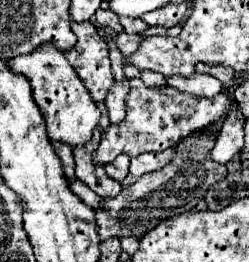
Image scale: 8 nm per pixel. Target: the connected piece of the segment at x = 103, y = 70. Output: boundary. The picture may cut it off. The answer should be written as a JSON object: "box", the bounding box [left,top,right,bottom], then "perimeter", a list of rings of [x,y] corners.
{"box":[64,21,114,101],"perimeter":[[[88,21],[84,25],[72,23],[72,31],[78,37],[78,43],[64,55],[88,87],[92,99],[104,101],[110,85],[114,83],[108,45],[98,35],[98,29]]]}

